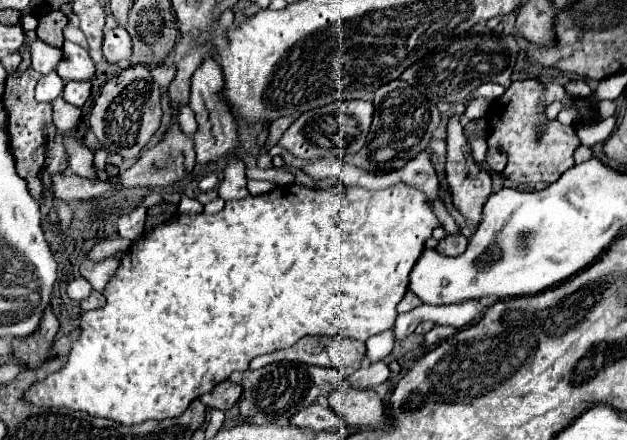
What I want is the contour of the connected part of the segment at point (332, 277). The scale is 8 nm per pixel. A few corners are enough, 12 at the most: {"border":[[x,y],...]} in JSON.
{"border":[[274,186],[144,232],[26,404],[182,414],[394,326],[418,188]]}

